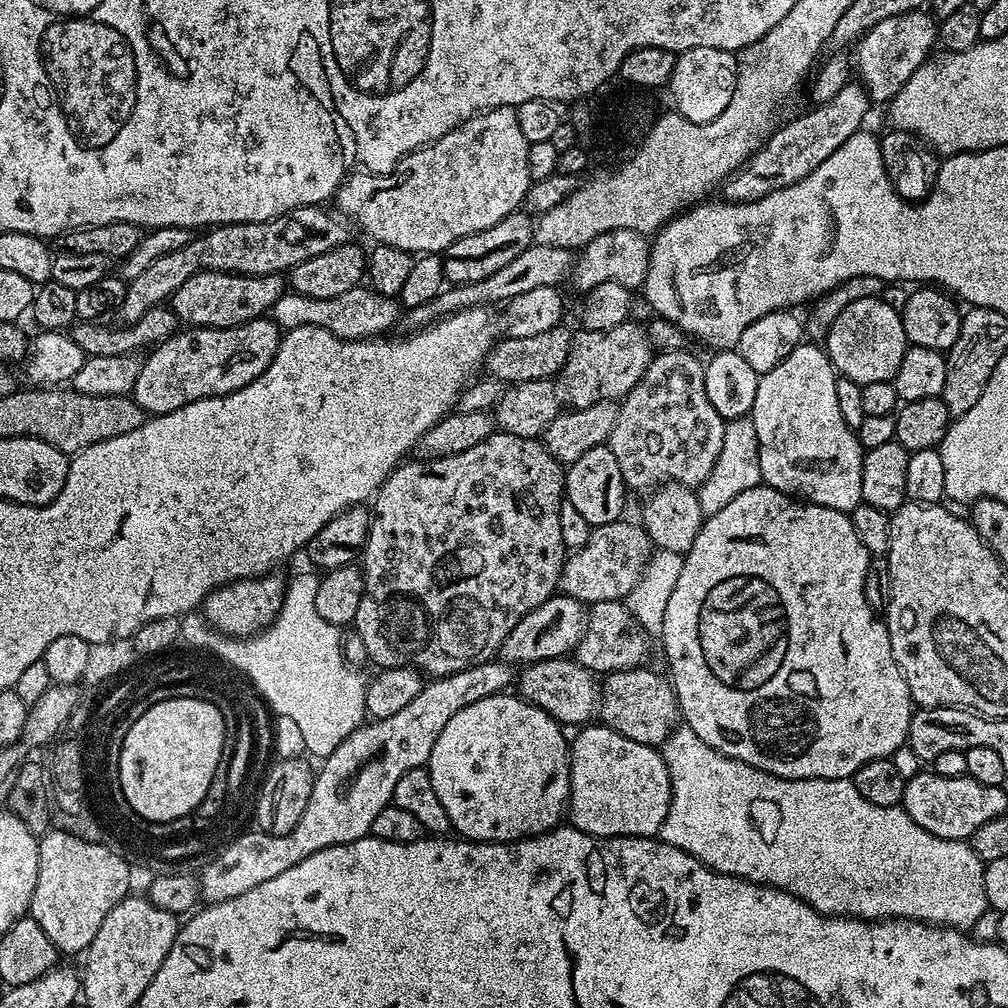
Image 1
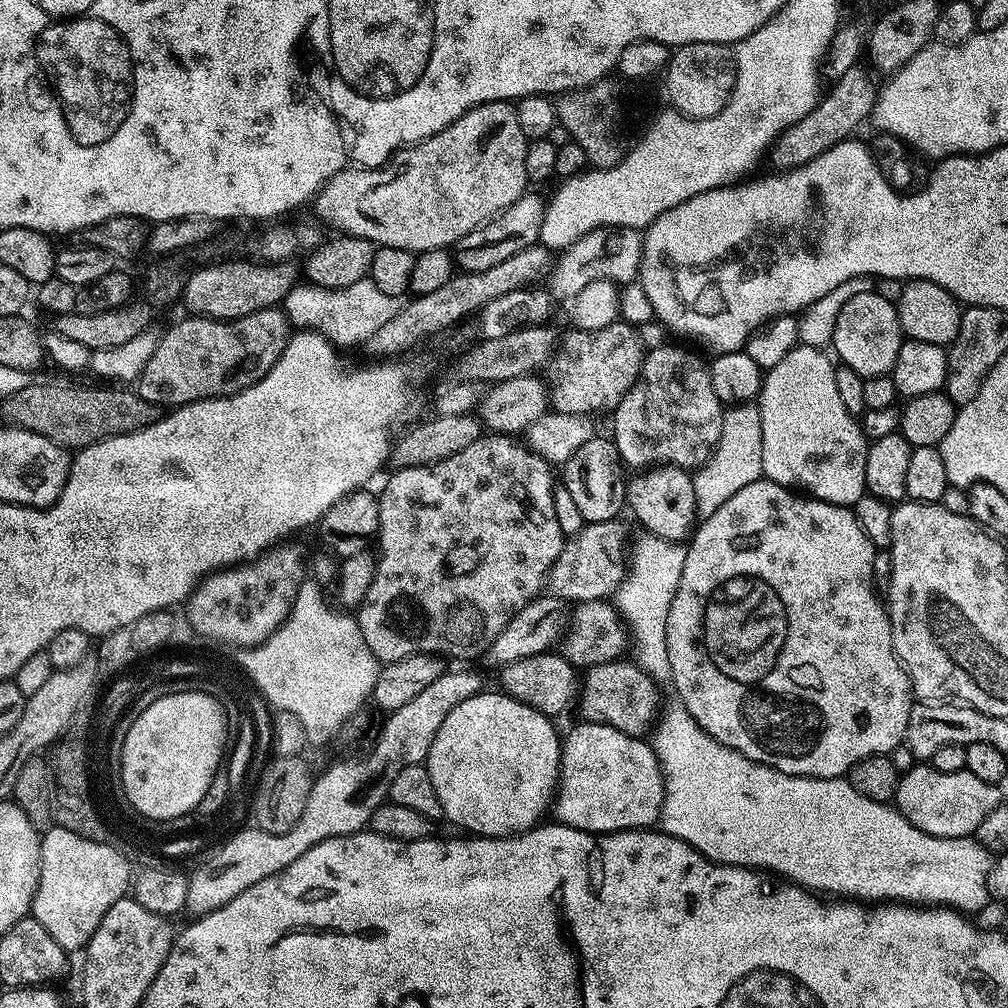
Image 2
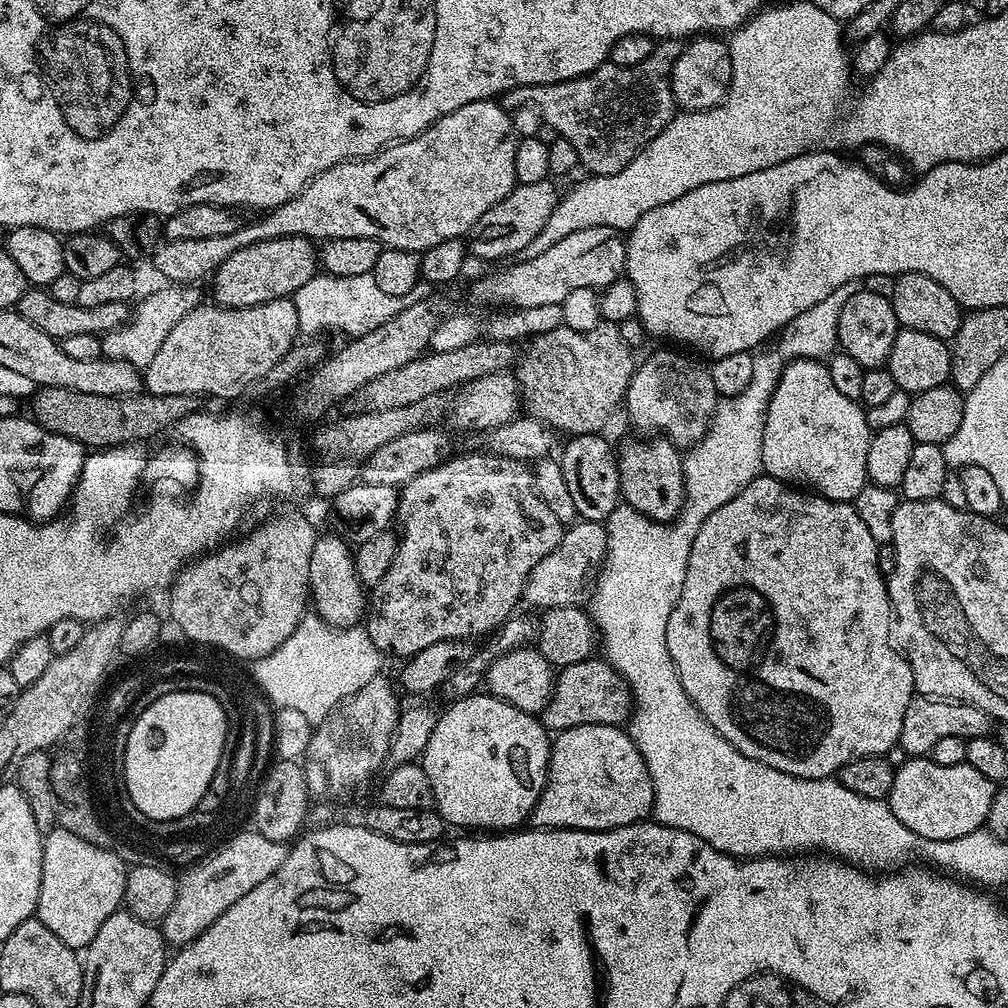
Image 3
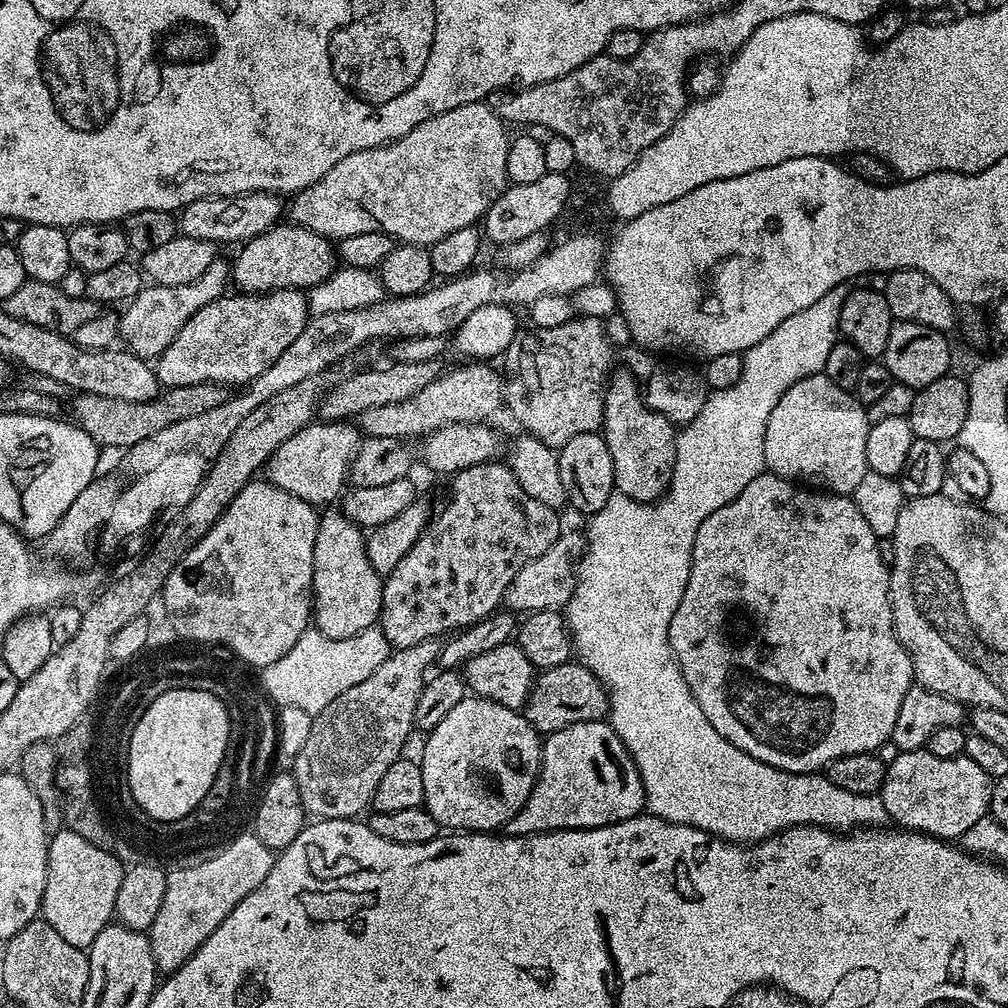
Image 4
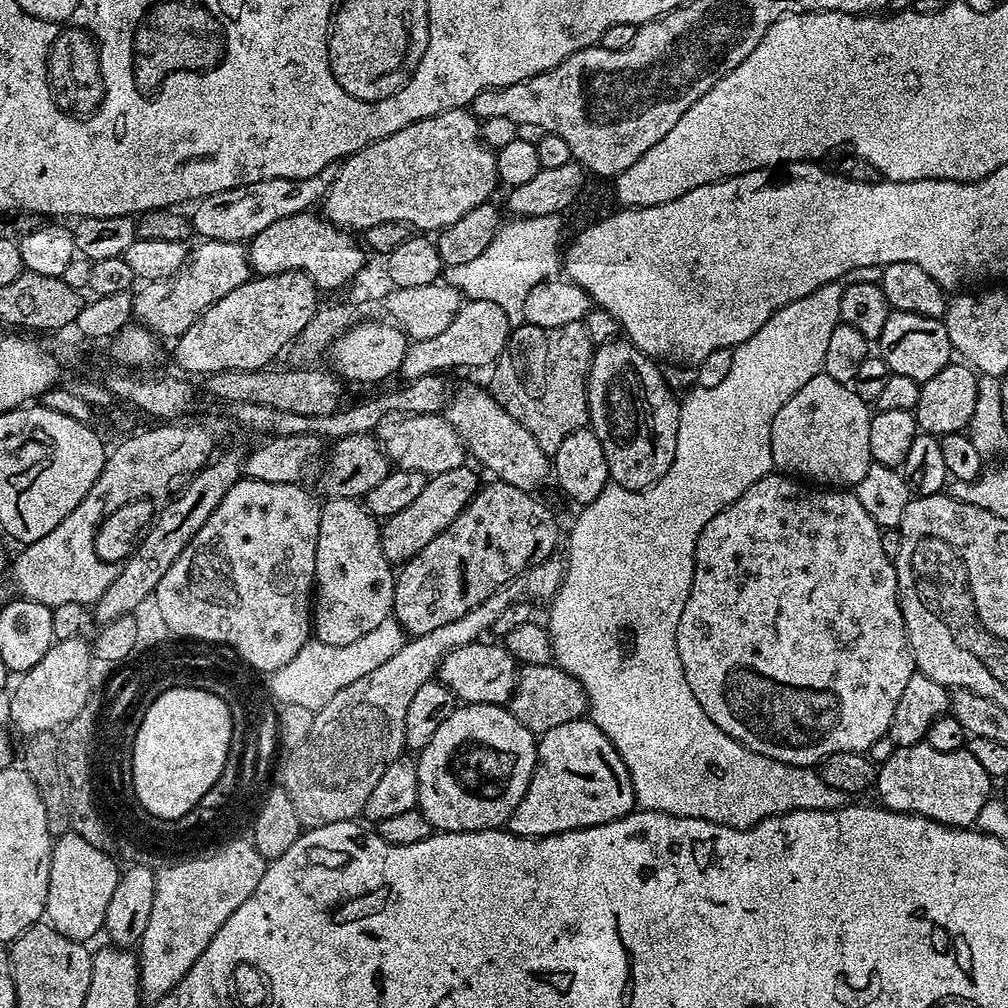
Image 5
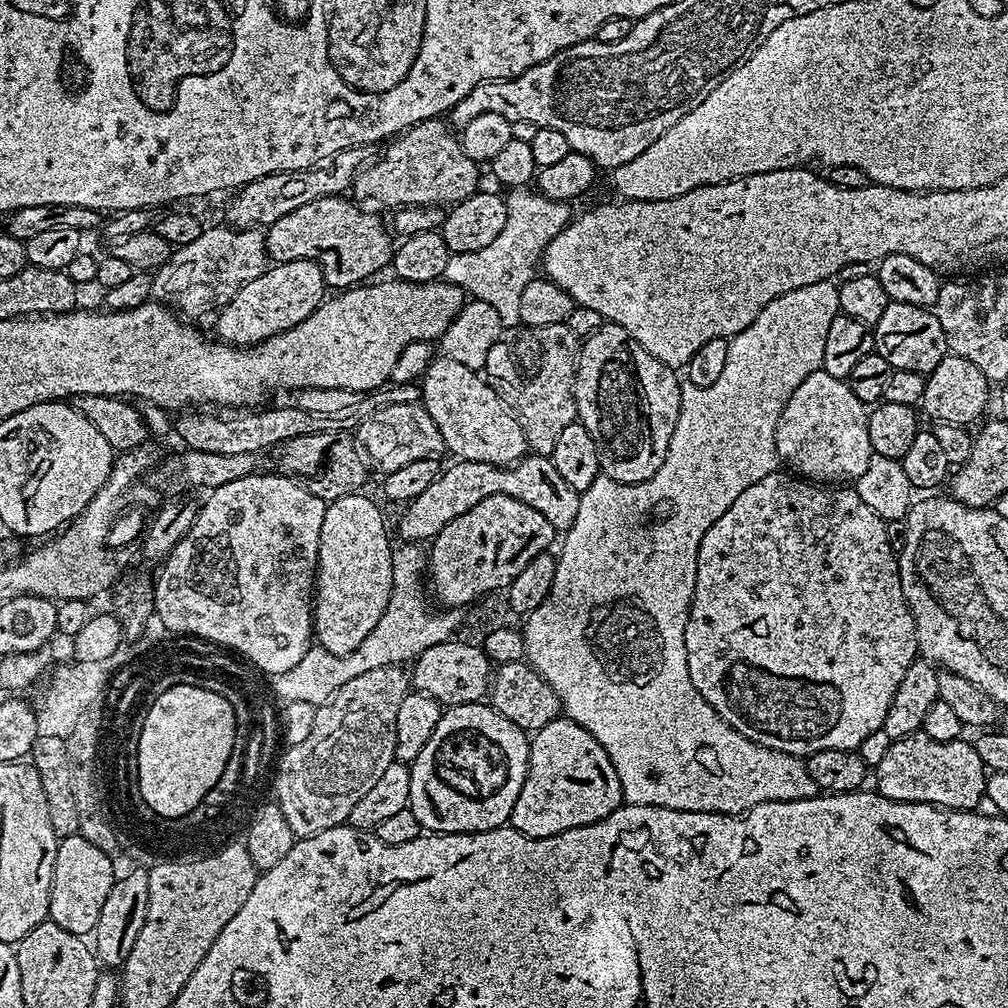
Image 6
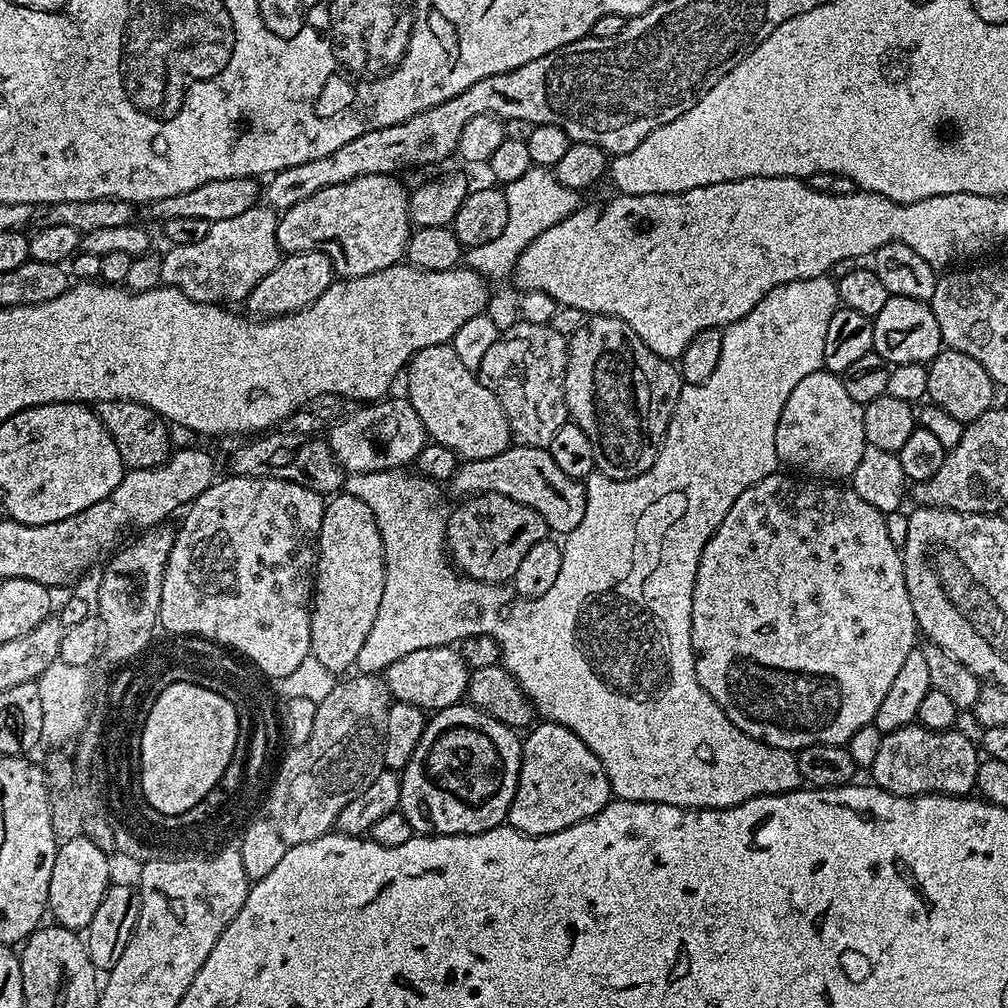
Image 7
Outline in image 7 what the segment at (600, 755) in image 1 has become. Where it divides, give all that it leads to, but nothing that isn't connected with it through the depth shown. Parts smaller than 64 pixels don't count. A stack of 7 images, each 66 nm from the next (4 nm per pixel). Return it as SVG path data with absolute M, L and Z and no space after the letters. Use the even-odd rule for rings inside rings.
M540 722L522 740L520 773L507 823L528 836L545 836L566 830L602 810L613 799L612 787L602 762L564 724Z

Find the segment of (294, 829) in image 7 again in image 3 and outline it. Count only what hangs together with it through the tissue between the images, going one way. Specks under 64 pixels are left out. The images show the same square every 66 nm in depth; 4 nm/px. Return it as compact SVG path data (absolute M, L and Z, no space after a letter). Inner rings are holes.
M575 521L572 525L569 525L563 534L563 538L559 540L558 546L546 554L545 558L542 558L541 562L538 562L537 566L534 566L534 570L528 575L527 582L524 584L523 601L536 607L539 610L547 610L556 607L575 606L581 603L582 596L587 593L589 582L595 575L595 572L601 567L604 561L604 556L608 548L608 533L605 525L599 521ZM377 678L366 682L362 690L355 692L349 700L343 700L321 724L315 725L310 746L302 758L302 767L306 786L313 797L316 796L348 796L362 787L380 767L384 760L389 759L392 750L392 739L400 721L402 703L396 697L396 692L384 681Z

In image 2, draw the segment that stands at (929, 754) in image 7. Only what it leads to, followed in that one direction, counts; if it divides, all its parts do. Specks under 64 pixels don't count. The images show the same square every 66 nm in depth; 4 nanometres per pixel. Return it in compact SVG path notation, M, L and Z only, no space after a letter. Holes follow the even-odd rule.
M920 762L915 768L901 775L894 806L911 824L918 826L918 830L938 838L958 838L959 836L972 836L982 822L982 818L986 818L990 810L994 810L1002 803L1000 791L997 785L982 782L982 778L974 778L974 774L969 772L942 774L942 770L934 770L931 763Z

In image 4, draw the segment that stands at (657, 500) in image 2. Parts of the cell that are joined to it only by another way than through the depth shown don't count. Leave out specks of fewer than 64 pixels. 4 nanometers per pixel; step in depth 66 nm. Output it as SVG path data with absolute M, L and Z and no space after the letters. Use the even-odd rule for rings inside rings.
M618 372L611 377L606 392L602 425L602 435L614 462L615 491L621 496L651 504L668 491L672 481L678 428L648 407L641 385L636 385L630 373Z

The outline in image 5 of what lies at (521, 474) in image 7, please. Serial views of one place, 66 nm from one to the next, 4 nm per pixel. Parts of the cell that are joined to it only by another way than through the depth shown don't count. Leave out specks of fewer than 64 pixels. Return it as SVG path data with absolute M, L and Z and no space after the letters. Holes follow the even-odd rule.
M472 466L446 470L437 476L428 476L426 486L422 486L422 494L406 506L406 510L398 510L398 514L387 517L383 521L380 529L380 541L382 542L382 554L393 566L403 566L408 563L410 558L414 558L423 548L430 546L468 503L476 497L478 489L481 487L482 480L476 477L477 469Z

